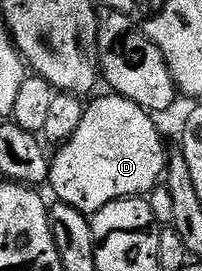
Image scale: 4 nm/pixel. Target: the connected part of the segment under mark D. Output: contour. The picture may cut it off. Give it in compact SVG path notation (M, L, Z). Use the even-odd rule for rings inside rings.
M109 94L85 105L86 113L76 126L76 134L53 153L50 160L49 187L54 187L57 199L69 208L83 214L99 212L114 200L142 198L159 187L168 163L168 151L162 145L162 136L154 125L155 117L126 96Z

